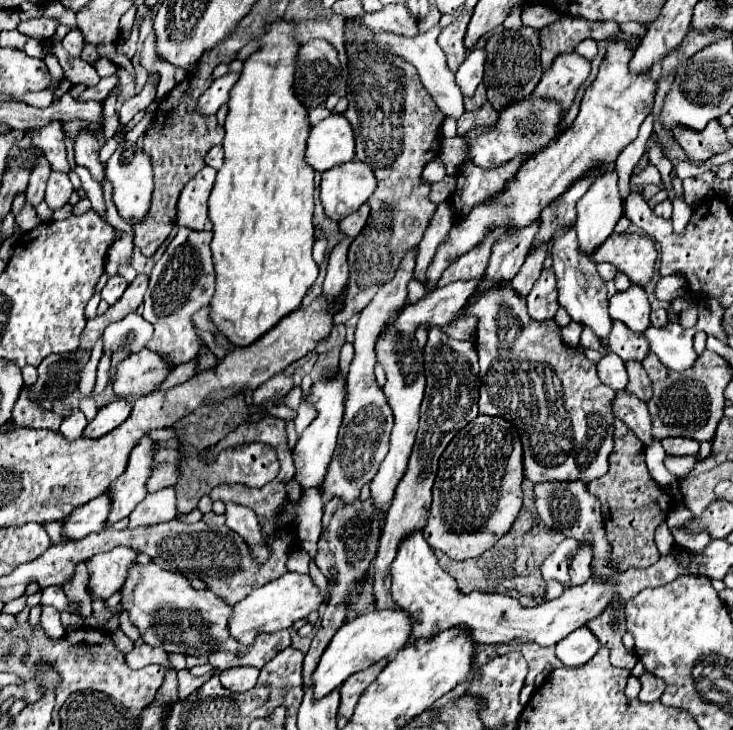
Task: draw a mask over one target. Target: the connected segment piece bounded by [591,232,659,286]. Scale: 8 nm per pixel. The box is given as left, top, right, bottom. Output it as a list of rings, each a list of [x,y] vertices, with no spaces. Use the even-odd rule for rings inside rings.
[[[631,232],[611,234],[605,246],[591,256],[593,262],[611,262],[639,286],[645,286],[653,278],[657,258],[659,254],[655,250],[655,242],[647,236]]]

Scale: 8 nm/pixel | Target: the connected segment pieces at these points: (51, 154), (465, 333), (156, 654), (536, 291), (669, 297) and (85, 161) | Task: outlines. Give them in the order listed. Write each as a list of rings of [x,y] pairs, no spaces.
[[[49,122],[47,126],[41,128],[29,128],[27,134],[31,136],[33,144],[39,144],[45,152],[45,158],[49,160],[53,170],[63,170],[69,172],[69,162],[65,154],[65,144],[63,144],[63,134],[61,134],[61,124],[59,122]]]
[[[463,316],[463,318],[455,318],[447,330],[445,330],[451,338],[455,340],[471,340],[473,338],[473,332],[475,332],[475,318],[469,318],[469,316]]]
[[[147,644],[135,646],[125,658],[127,658],[127,664],[131,668],[143,668],[147,664],[161,664],[165,668],[171,668],[171,664],[167,660],[167,652],[163,648],[153,648]]]
[[[543,270],[537,278],[533,290],[527,296],[529,314],[535,320],[549,320],[555,316],[557,310],[557,286],[555,286],[555,274],[553,270]]]
[[[677,274],[662,277],[656,284],[656,298],[661,301],[673,302],[675,298],[679,298],[687,292],[685,284],[687,284],[685,278],[677,276]]]
[[[85,128],[75,136],[75,160],[79,166],[87,166],[97,182],[103,180],[103,166],[99,162],[99,142],[95,134]]]

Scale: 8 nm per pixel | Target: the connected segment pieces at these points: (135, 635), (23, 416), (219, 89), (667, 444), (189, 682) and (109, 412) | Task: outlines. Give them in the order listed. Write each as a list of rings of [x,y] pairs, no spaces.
[[[125,610],[121,612],[121,630],[123,630],[123,632],[134,642],[140,637],[139,630],[137,630],[135,624],[131,622],[131,618],[125,614]]]
[[[23,386],[17,401],[13,406],[11,420],[15,420],[17,426],[29,426],[29,428],[49,428],[59,430],[61,416],[55,412],[45,412],[41,407],[29,400],[27,389]]]
[[[233,72],[233,74],[221,76],[221,78],[215,78],[213,84],[199,96],[199,100],[197,100],[197,110],[199,110],[201,114],[215,114],[215,112],[219,110],[219,106],[229,100],[229,90],[231,90],[231,86],[235,84],[237,76],[239,76],[239,74]]]
[[[663,438],[661,444],[665,452],[673,456],[695,456],[699,452],[699,442],[693,438]]]
[[[183,668],[177,672],[177,676],[179,676],[179,698],[187,698],[191,692],[195,692],[199,686],[203,686],[211,678],[211,672],[203,676],[193,676],[187,668]]]
[[[113,400],[111,404],[103,406],[97,416],[93,418],[93,422],[87,424],[83,436],[87,438],[99,438],[107,432],[111,432],[113,428],[117,428],[119,424],[123,424],[127,420],[127,416],[131,414],[131,402],[125,402],[125,400]]]

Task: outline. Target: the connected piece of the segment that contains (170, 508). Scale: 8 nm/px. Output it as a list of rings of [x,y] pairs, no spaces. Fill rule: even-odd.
[[[167,486],[165,490],[147,494],[143,502],[137,504],[137,508],[129,514],[129,528],[137,526],[149,526],[159,522],[169,522],[177,516],[175,508],[175,490],[173,486]]]

